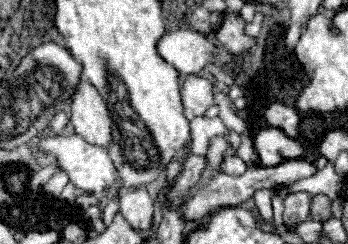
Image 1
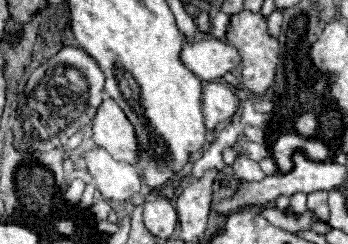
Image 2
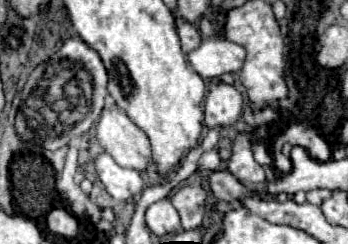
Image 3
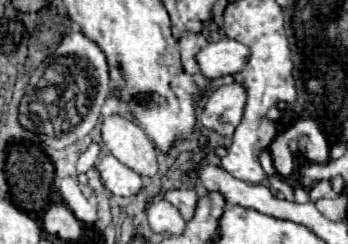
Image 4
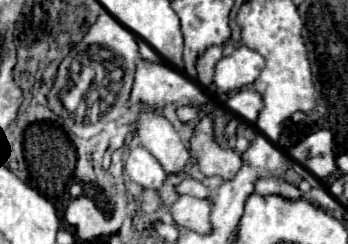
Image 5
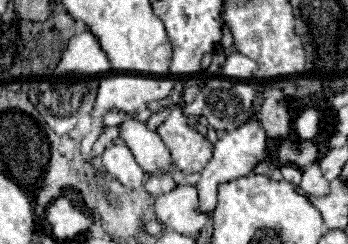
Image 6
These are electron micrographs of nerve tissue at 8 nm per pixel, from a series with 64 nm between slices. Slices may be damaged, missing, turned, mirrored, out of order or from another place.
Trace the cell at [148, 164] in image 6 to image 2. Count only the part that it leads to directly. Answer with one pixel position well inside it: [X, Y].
[111, 129]

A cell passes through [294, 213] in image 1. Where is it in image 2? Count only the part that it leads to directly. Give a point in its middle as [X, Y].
[318, 201]

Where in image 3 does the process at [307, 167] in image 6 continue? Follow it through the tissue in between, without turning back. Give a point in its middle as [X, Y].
[338, 210]

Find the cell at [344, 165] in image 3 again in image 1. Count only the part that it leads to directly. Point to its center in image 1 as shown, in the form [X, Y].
[225, 190]

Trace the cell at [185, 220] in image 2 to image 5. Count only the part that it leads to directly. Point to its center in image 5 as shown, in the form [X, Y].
[186, 187]

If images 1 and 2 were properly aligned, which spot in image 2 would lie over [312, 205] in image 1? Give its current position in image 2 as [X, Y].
[332, 211]

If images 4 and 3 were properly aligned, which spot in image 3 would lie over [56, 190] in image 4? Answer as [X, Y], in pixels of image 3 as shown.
[56, 190]

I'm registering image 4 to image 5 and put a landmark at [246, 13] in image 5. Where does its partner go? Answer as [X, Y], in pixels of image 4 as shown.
[231, 6]

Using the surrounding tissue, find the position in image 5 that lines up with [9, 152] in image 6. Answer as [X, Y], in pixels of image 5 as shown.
[33, 154]

